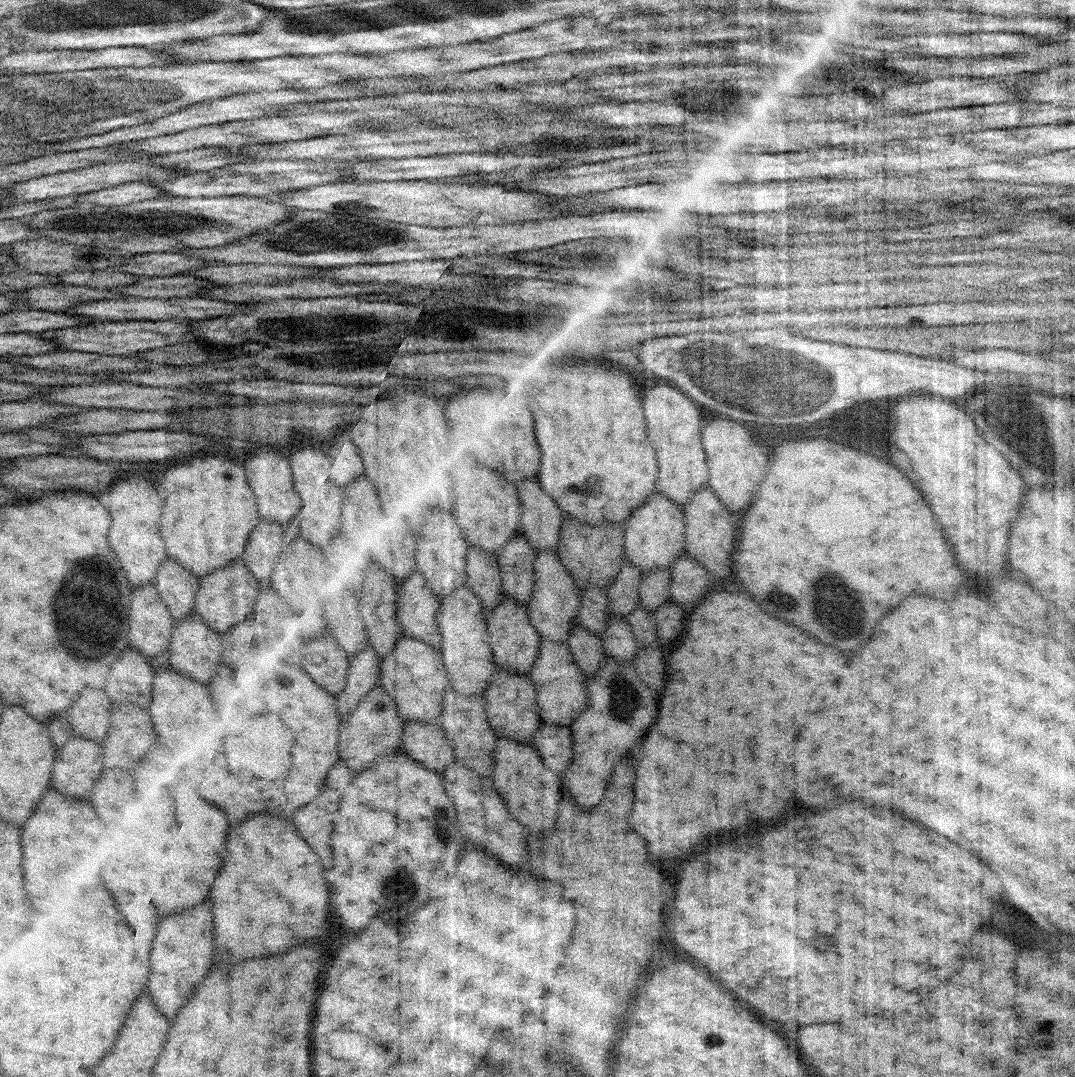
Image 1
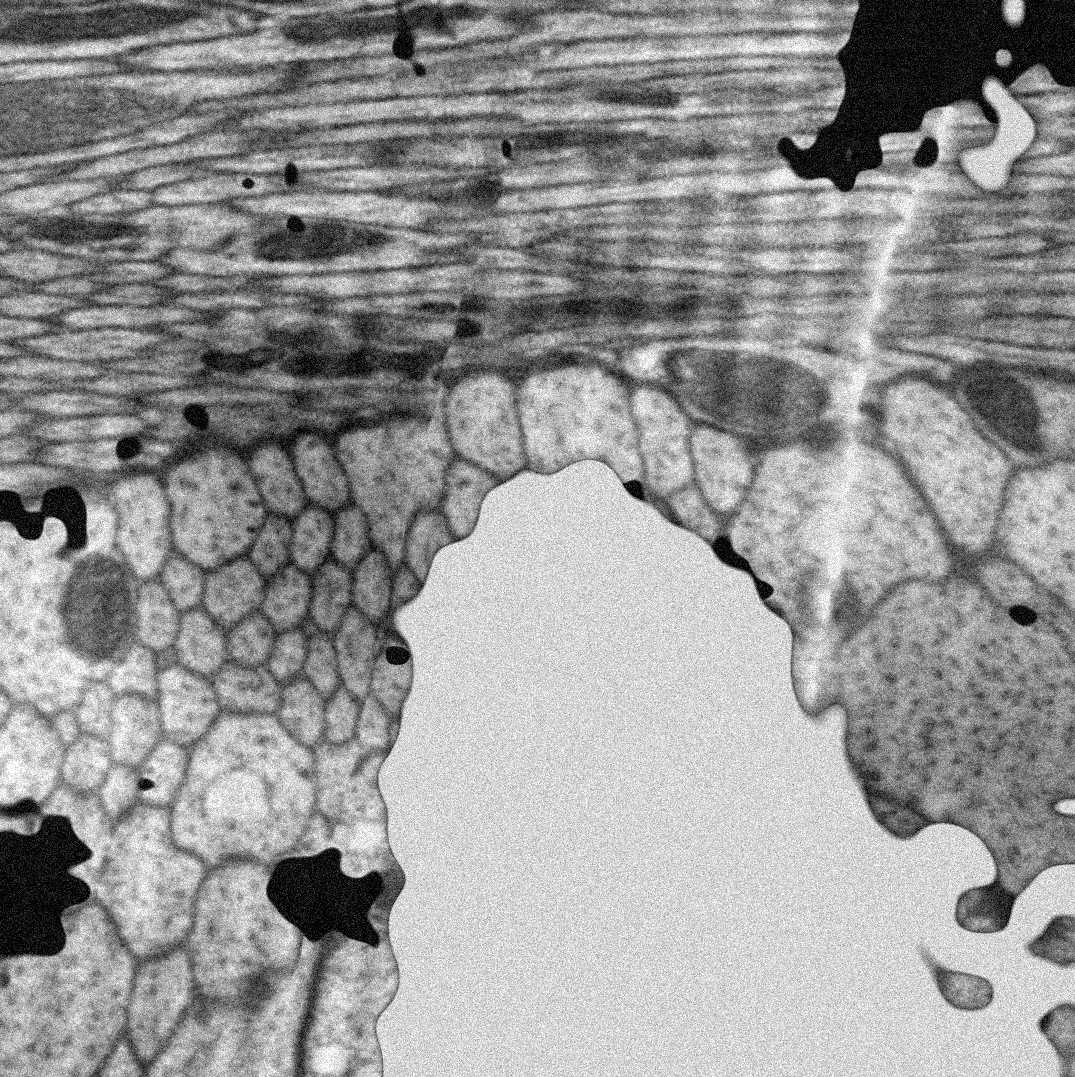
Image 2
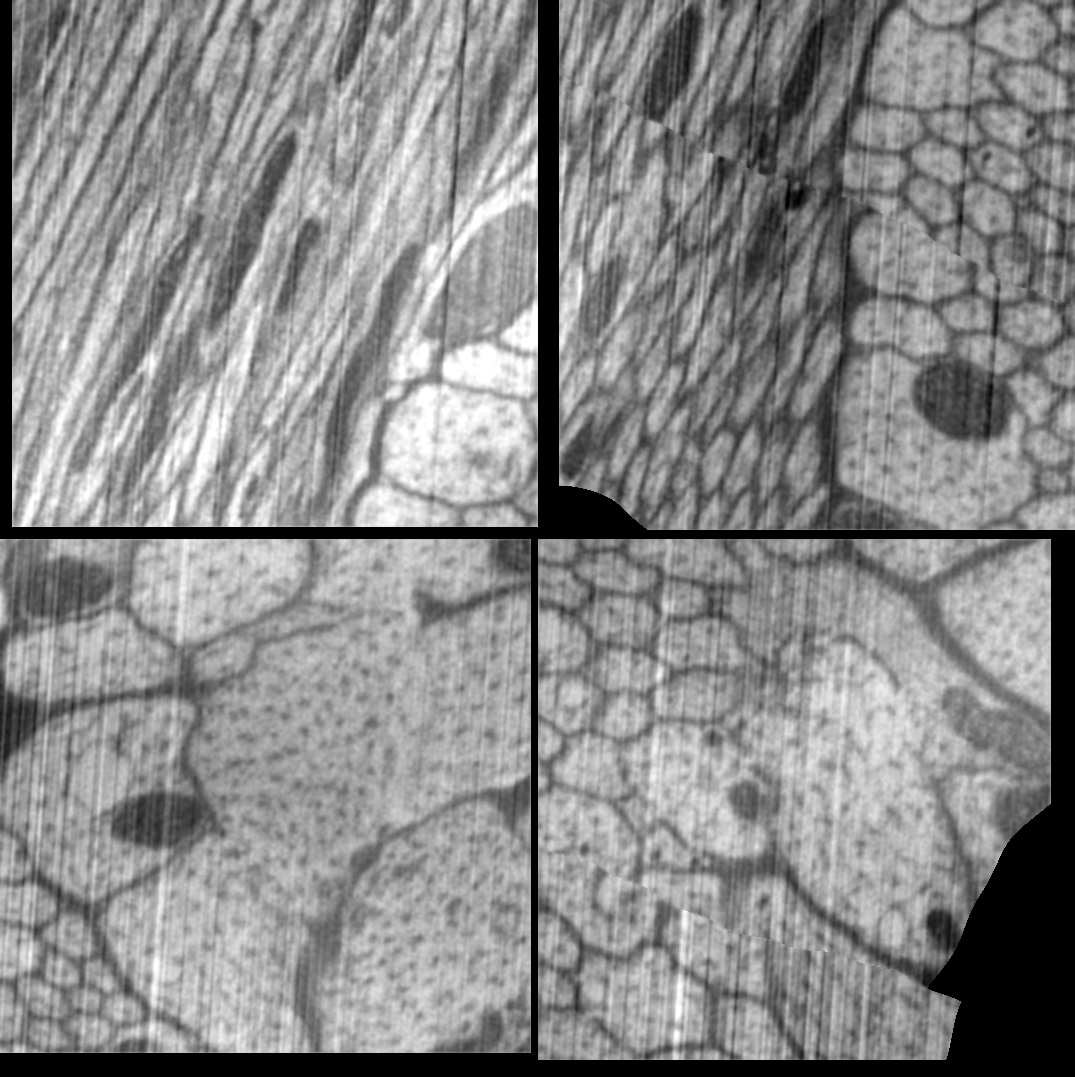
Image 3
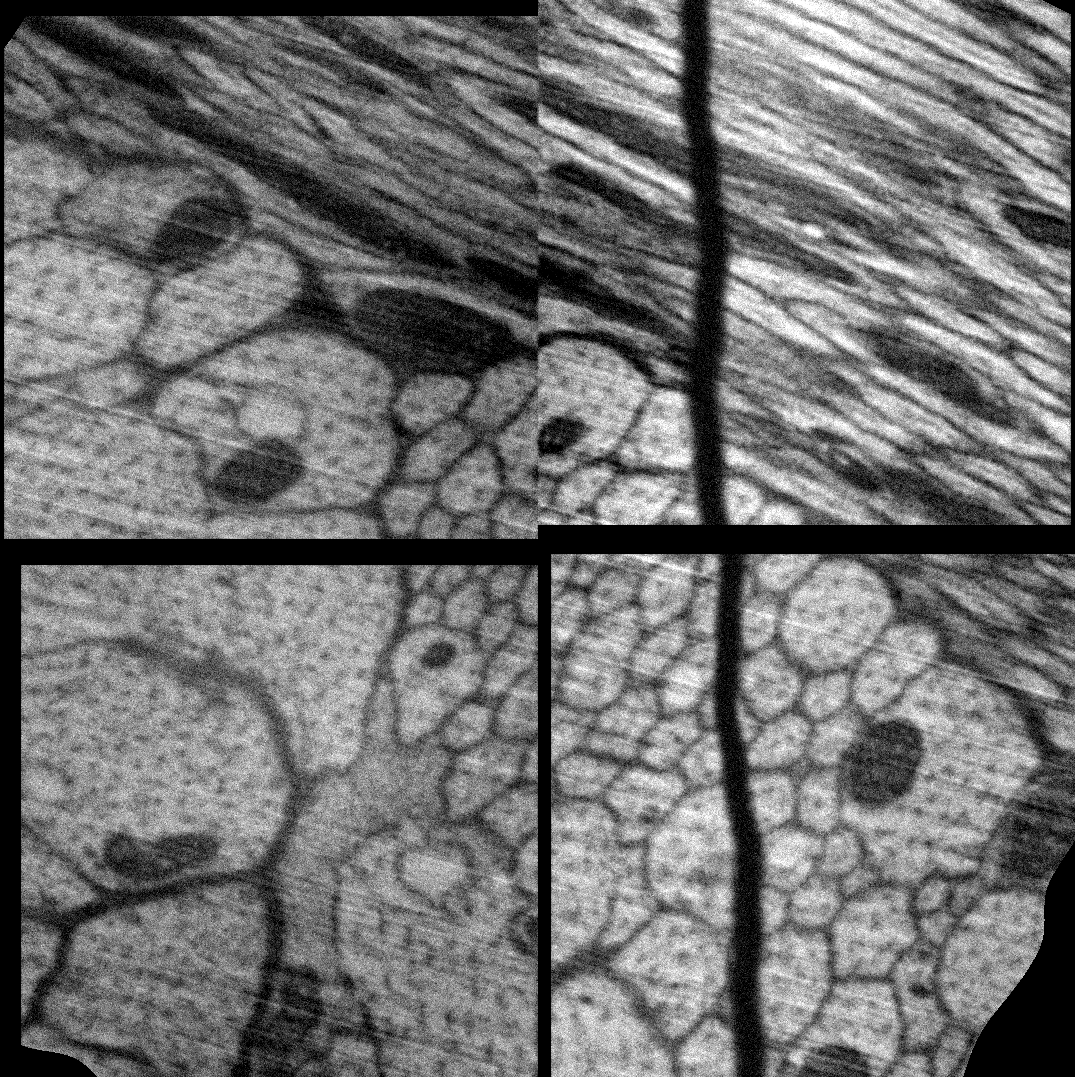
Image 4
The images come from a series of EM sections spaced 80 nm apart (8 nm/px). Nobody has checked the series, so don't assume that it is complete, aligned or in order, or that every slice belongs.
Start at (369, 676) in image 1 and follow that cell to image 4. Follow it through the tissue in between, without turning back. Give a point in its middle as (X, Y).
(659, 748)

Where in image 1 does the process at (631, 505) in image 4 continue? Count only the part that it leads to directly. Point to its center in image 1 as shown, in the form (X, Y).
(489, 508)

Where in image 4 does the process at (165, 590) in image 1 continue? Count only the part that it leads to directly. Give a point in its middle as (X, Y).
(822, 694)

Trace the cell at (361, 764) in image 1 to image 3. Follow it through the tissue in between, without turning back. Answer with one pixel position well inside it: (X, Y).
(589, 761)

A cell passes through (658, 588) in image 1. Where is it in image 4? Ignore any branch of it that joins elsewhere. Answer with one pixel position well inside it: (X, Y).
(434, 531)

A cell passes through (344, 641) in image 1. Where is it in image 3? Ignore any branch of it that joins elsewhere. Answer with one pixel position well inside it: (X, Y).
(1064, 207)

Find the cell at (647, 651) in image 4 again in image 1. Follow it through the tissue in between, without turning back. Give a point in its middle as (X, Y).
(419, 604)

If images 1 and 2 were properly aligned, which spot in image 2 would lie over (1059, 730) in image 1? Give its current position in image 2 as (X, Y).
(1052, 722)

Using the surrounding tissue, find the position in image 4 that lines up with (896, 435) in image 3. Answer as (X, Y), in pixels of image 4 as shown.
(956, 759)

